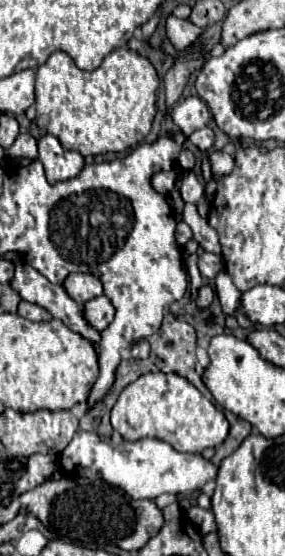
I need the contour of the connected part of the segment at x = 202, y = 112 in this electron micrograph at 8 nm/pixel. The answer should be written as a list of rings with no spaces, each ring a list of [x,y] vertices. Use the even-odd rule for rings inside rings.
[[[191,96],[191,98],[185,98],[179,104],[175,104],[175,108],[171,112],[171,118],[181,128],[181,132],[185,136],[191,136],[195,130],[207,126],[209,108],[201,98]]]

